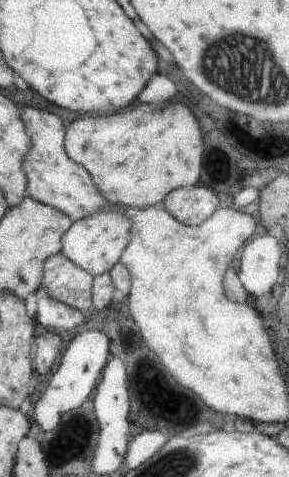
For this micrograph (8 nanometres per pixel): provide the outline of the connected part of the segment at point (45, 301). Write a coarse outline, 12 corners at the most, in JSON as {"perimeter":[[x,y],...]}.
{"perimeter":[[34,294],[34,319],[56,333],[70,332],[85,313],[48,296]]}

